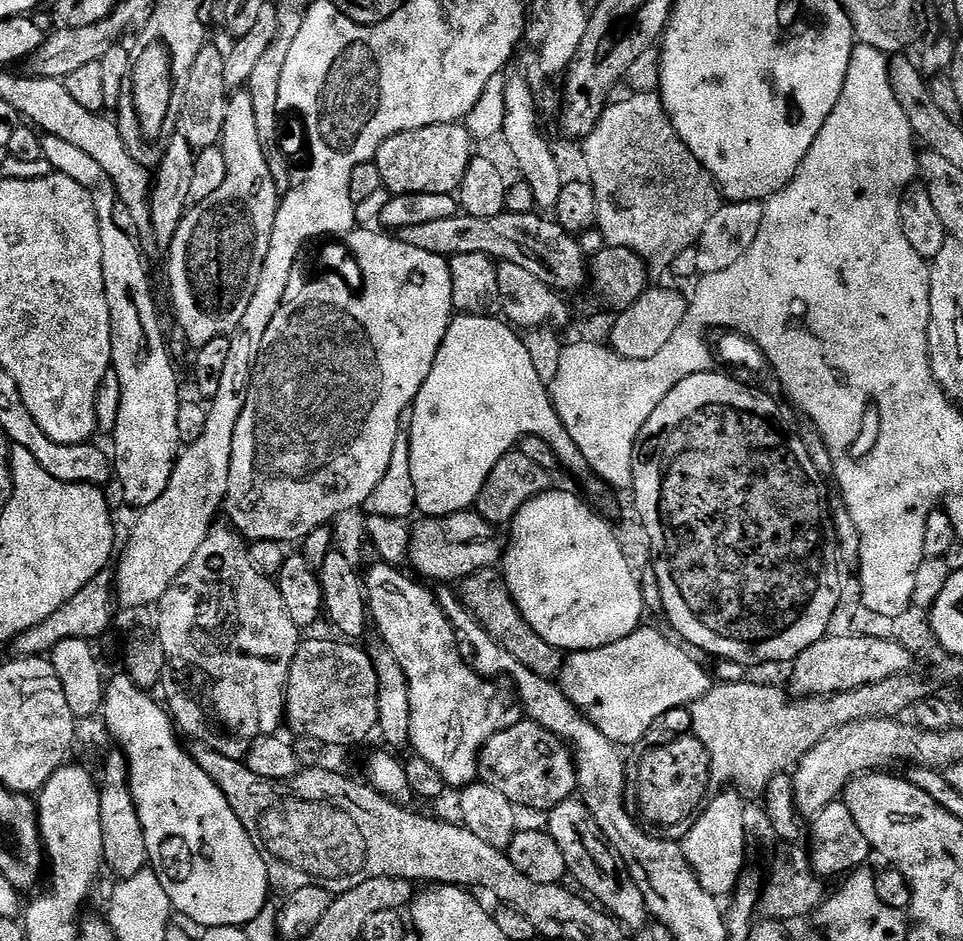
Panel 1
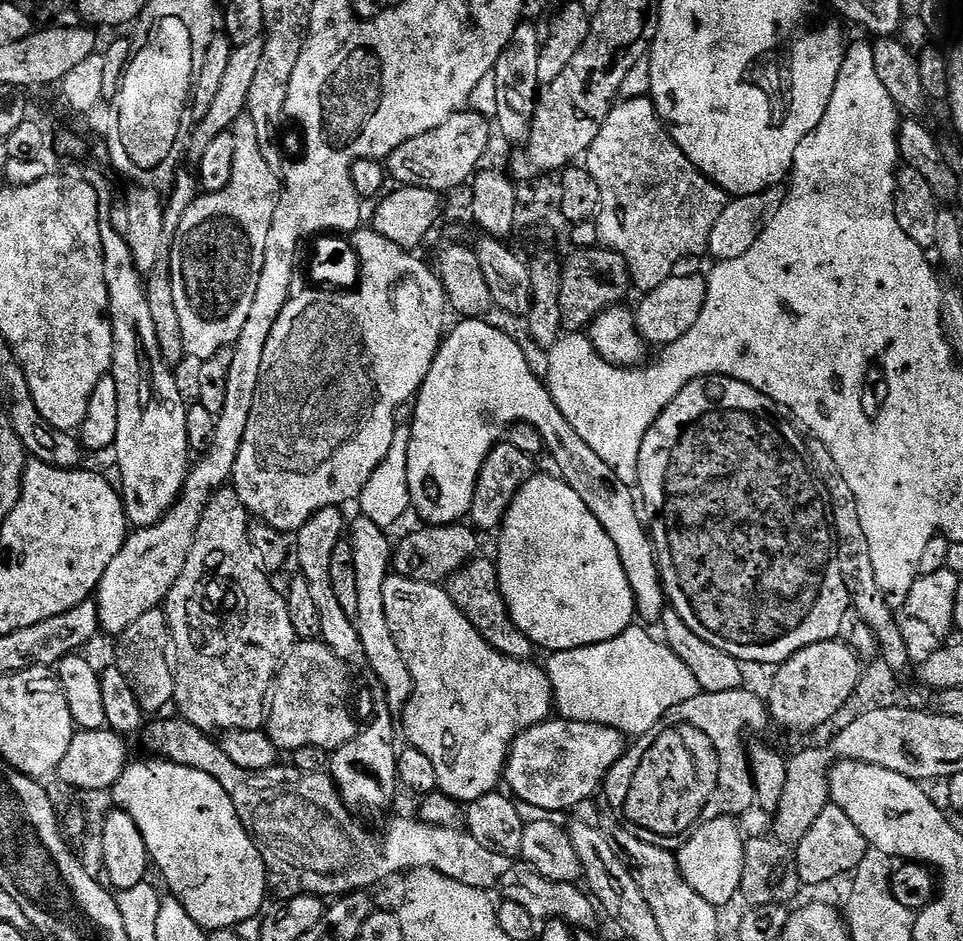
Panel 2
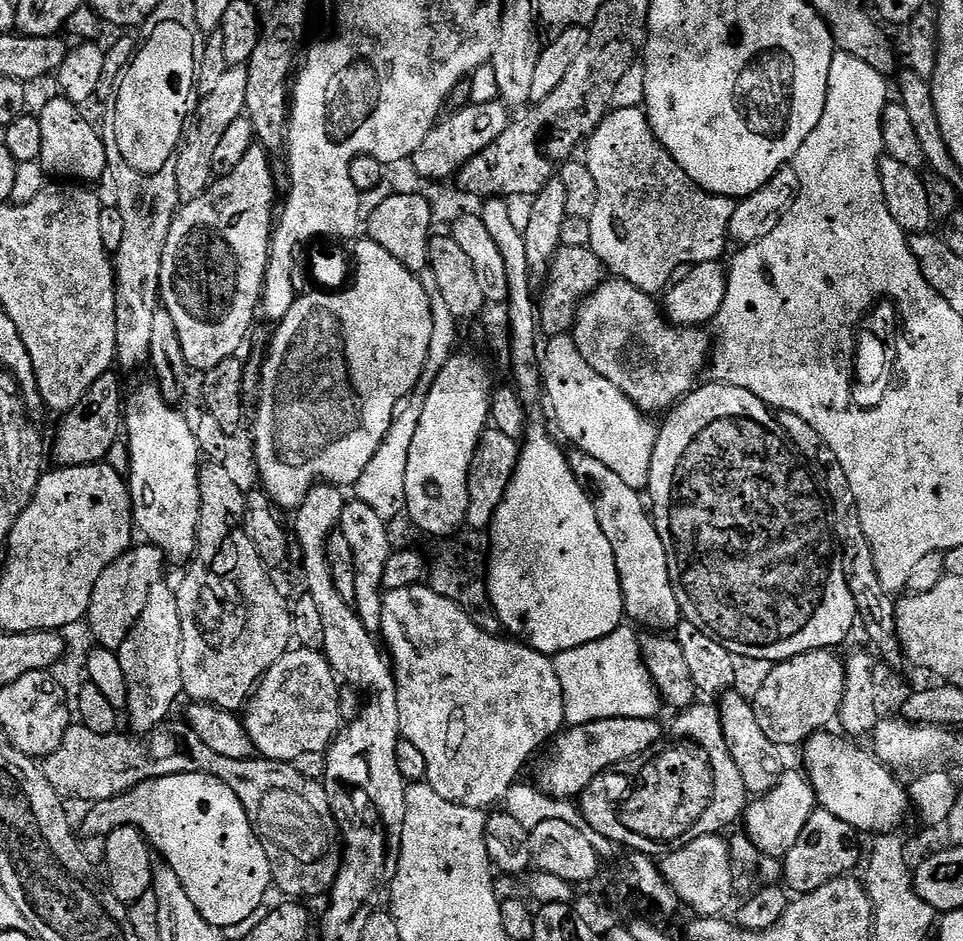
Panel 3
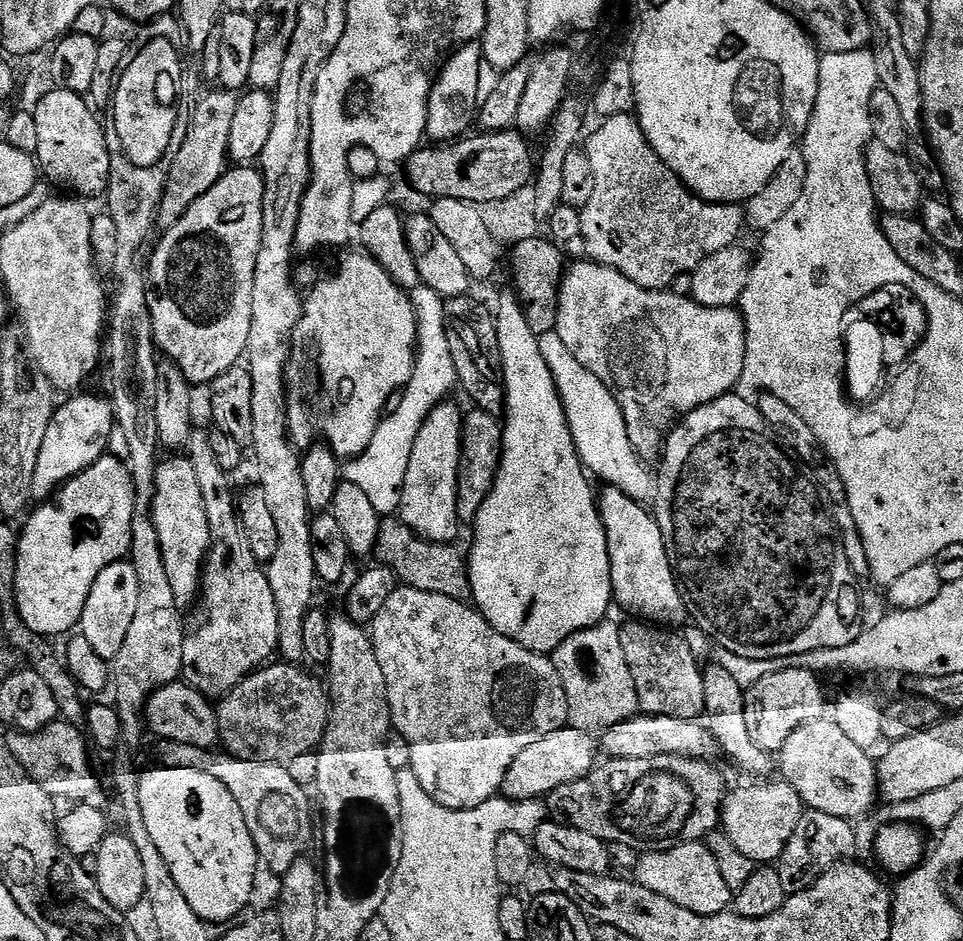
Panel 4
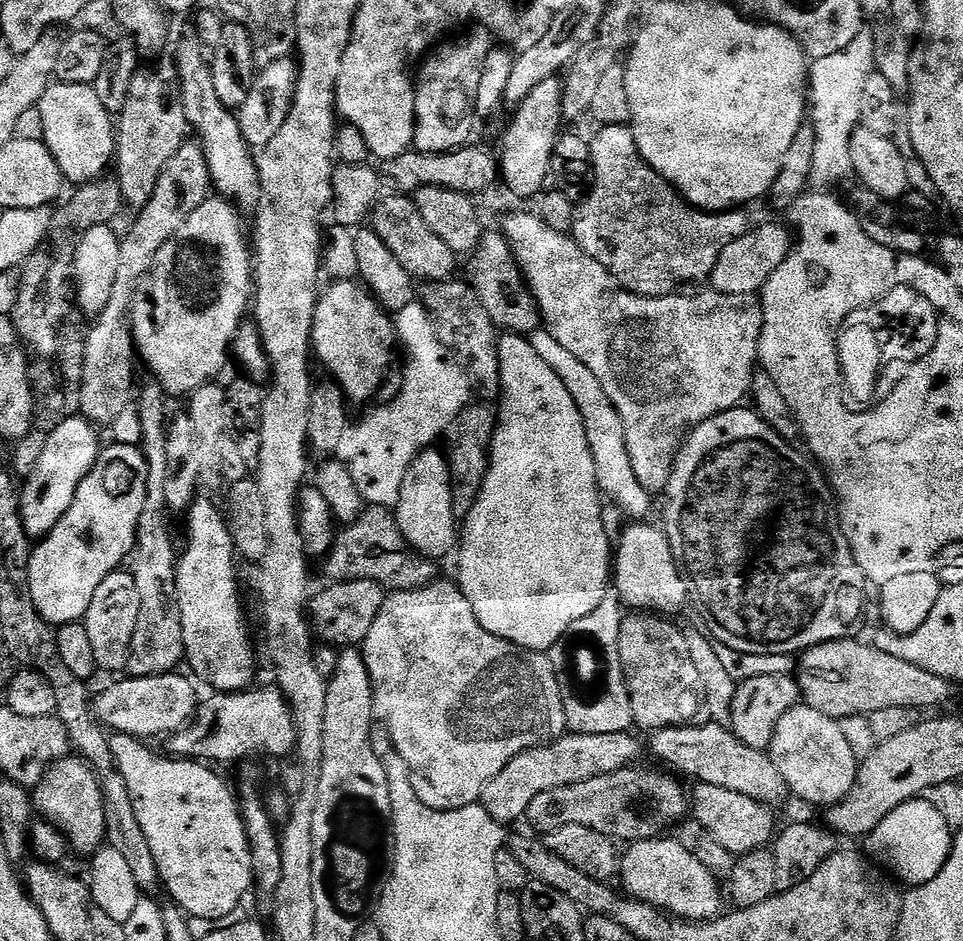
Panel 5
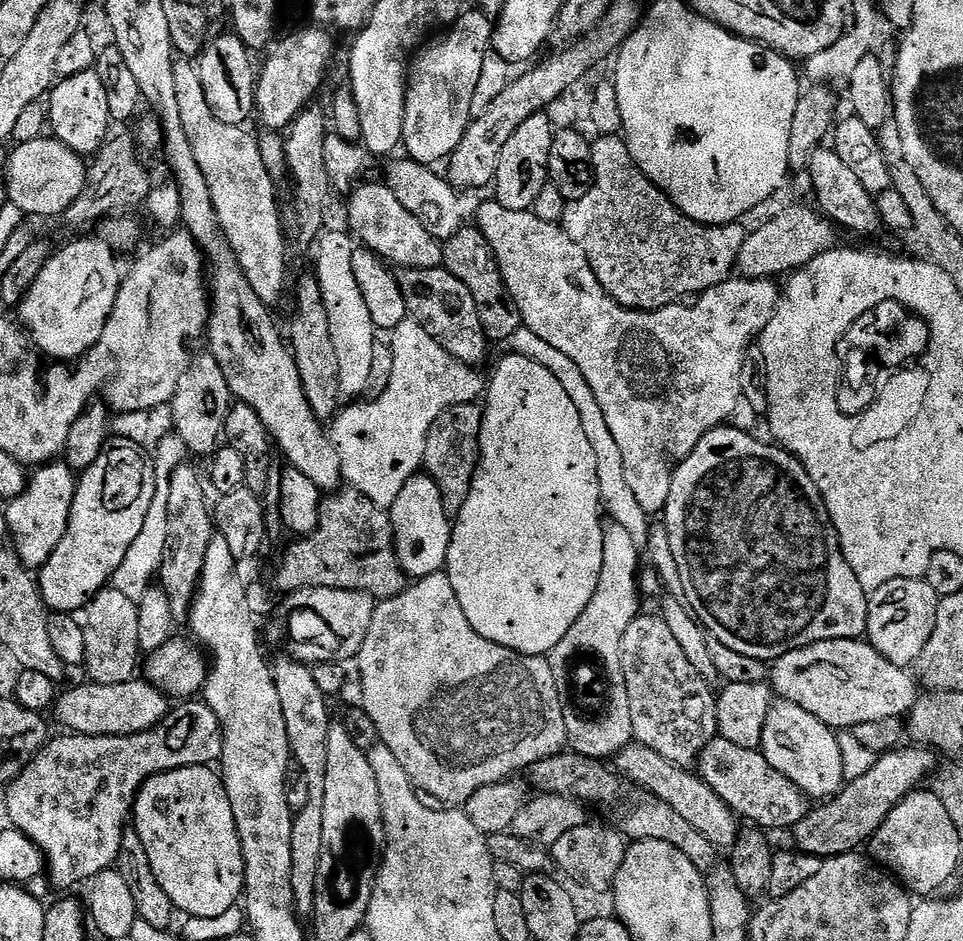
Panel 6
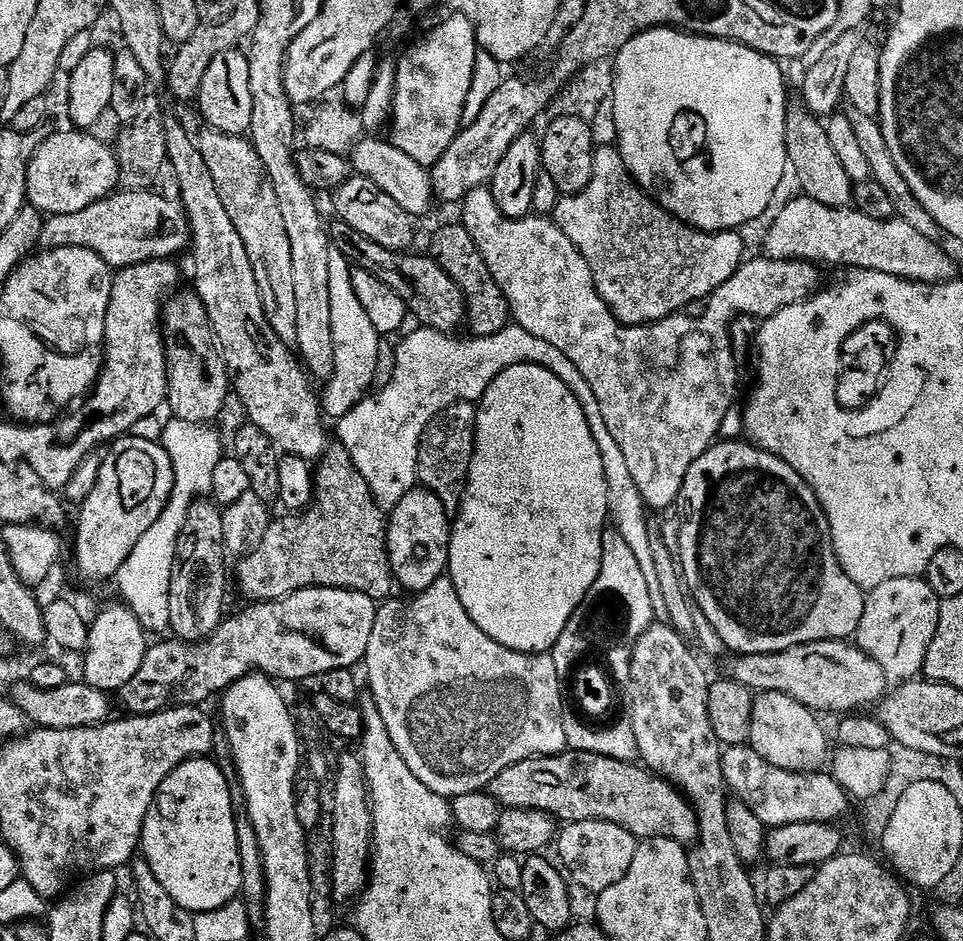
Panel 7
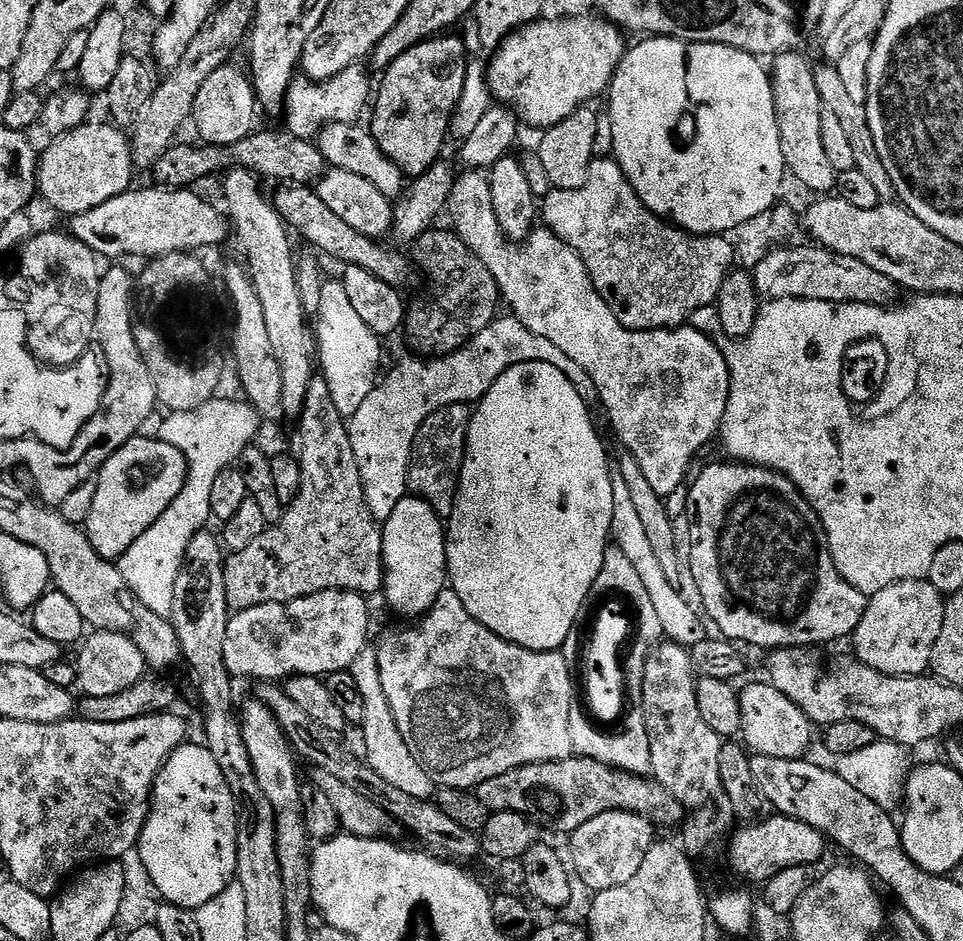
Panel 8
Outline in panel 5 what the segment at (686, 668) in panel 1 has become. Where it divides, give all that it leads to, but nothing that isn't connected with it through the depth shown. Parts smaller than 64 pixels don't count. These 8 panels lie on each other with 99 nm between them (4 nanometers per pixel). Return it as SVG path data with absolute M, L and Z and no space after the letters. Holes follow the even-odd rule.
M615 594L605 596L602 602L582 622L574 622L570 633L571 639L589 640L587 642L598 653L603 664L602 684L604 689L600 692L597 700L583 700L576 693L578 681L574 675L573 665L570 663L570 653L564 649L563 643L556 644L550 649L554 674L560 683L562 690L562 702L566 710L566 722L569 729L577 736L588 734L618 734L629 731L633 727L632 707L630 706L630 694L628 693L628 679L624 677L622 662L620 661L620 651L618 650L618 638L620 624L626 617L625 609L622 607L620 597ZM608 667L608 668L607 668Z

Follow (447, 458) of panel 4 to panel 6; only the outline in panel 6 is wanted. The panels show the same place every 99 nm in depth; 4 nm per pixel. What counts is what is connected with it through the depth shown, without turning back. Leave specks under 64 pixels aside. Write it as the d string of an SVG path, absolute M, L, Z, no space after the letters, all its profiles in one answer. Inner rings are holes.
M426 474L410 477L406 486L402 486L402 494L394 498L390 515L398 562L405 577L419 578L441 571L450 550L453 521L442 506L442 490L438 490L438 482Z

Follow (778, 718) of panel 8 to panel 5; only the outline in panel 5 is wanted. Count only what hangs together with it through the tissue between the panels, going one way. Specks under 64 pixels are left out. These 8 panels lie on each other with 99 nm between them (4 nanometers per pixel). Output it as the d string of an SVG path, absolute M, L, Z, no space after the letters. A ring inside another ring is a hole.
M803 702L786 710L778 722L770 755L789 793L808 804L839 804L848 797L856 781L858 761L854 750L850 750L850 742L846 742L846 734L842 734L840 721L818 713Z

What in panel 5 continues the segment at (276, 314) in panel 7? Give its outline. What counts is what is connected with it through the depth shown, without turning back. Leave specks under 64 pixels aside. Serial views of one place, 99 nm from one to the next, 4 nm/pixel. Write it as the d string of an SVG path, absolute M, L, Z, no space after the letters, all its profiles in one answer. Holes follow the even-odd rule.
M195 39L188 40L174 55L176 79L182 98L182 106L188 119L188 127L206 154L208 169L212 174L213 189L223 199L237 205L255 205L260 198L260 170L253 149L242 138L237 115L218 98L214 90L214 78L209 61ZM193 40L193 41L192 41ZM202 53L204 53L204 56ZM197 136L197 137L196 137ZM220 191L220 192L219 192Z

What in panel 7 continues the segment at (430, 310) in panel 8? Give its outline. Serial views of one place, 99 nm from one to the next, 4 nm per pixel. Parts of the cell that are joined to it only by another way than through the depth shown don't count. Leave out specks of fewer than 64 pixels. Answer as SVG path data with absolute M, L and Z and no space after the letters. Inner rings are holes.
M453 222L445 228L438 229L436 237L432 240L430 255L433 260L439 262L442 270L446 270L446 274L450 274L450 278L458 284L458 290L464 295L466 328L469 328L472 336L498 334L498 330L508 327L510 313L506 298L498 282L494 282L482 254L478 254L478 246L474 246L474 238L470 238L463 224Z

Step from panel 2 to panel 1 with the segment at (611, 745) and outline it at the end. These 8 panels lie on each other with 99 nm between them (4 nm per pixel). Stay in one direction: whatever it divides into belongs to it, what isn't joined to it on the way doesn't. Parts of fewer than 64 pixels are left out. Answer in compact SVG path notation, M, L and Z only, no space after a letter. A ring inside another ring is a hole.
M527 718L494 734L494 738L486 742L480 751L478 776L483 783L494 786L498 794L506 794L512 804L521 809L533 808L541 814L573 799L577 791L576 761L571 747Z

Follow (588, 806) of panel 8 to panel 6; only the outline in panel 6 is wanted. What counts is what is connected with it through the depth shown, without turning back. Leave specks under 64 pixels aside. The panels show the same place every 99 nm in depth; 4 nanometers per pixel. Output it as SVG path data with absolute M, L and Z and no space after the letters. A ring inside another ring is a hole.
M565 750L557 756L542 758L542 762L533 764L527 769L526 776L532 779L537 793L562 794L585 805L597 804L598 807L612 812L613 818L616 819L613 820L615 827L619 828L629 841L670 842L670 846L682 850L682 854L686 854L686 858L690 858L690 862L694 862L694 866L698 866L705 874L711 872L718 863L718 850L712 845L710 838L706 838L706 834L701 834L691 822L686 822L686 818L681 818L671 806L666 806L662 798L645 788L639 788L634 781L603 760L591 760L588 756Z

